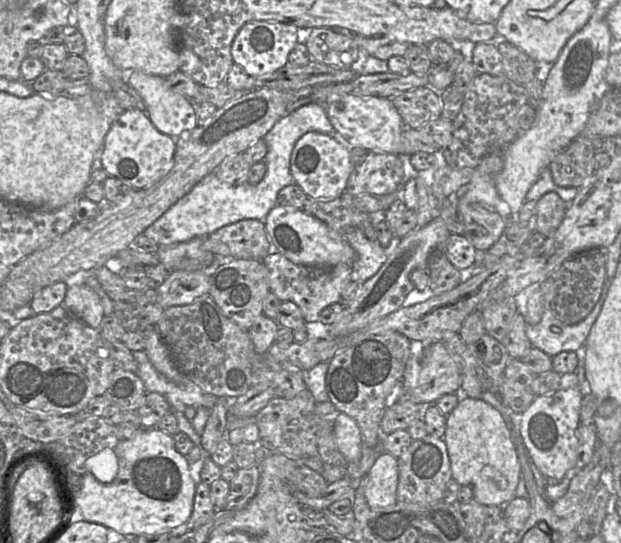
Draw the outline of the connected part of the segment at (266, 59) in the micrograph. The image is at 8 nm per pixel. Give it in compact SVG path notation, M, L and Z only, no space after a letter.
M254 20L244 24L235 35L231 46L231 56L233 63L241 66L248 75L259 77L271 74L284 67L296 44L297 27L295 25Z

